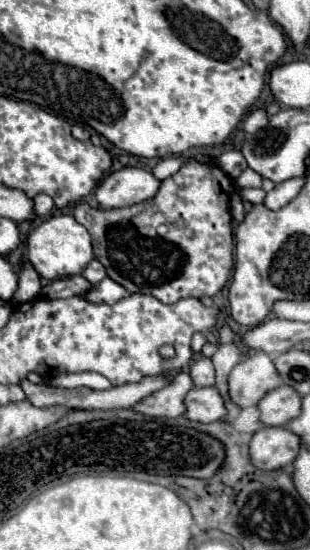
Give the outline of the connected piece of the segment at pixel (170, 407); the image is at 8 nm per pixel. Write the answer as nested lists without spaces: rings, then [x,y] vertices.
[[[179,372],[171,378],[171,382],[161,388],[159,392],[143,398],[133,408],[145,416],[153,418],[177,418],[187,412],[185,408],[185,396],[189,390],[193,390],[193,380],[189,374]]]

